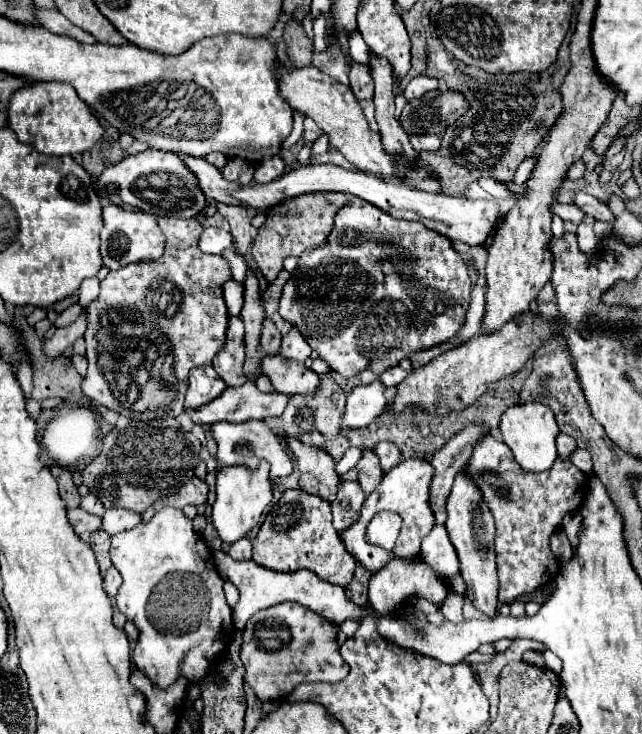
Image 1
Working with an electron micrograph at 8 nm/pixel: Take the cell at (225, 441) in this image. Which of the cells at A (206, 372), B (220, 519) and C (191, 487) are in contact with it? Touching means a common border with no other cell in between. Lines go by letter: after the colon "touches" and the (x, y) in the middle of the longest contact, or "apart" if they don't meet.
A: apart
B: touches (252, 469)
C: apart

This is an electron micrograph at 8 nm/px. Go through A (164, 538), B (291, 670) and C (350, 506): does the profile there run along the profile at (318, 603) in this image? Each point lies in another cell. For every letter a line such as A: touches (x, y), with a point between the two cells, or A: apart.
A: touches (216, 568)
B: touches (295, 602)
C: apart

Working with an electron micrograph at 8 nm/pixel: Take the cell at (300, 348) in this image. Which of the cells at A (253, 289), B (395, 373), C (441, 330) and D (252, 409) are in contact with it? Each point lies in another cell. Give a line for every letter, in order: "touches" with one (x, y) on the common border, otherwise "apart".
A: apart
B: apart
C: touches (303, 337)
D: apart

